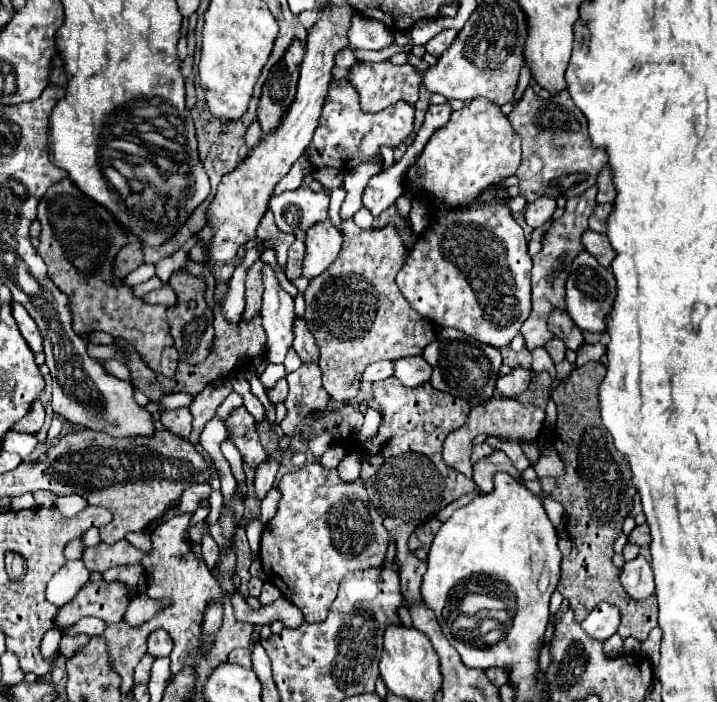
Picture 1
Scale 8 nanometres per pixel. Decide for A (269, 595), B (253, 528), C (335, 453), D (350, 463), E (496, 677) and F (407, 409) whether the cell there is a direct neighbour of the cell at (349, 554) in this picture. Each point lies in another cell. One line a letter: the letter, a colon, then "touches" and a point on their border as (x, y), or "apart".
A: touches (276, 587)
B: touches (260, 539)
C: touches (325, 467)
D: touches (344, 480)
E: apart
F: touches (375, 507)

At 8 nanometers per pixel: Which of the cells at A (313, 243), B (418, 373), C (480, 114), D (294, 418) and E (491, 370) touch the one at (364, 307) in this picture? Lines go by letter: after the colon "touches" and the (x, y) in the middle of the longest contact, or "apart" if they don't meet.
A: touches (334, 258)
B: touches (408, 356)
C: touches (406, 298)
D: touches (322, 382)
E: touches (430, 344)

